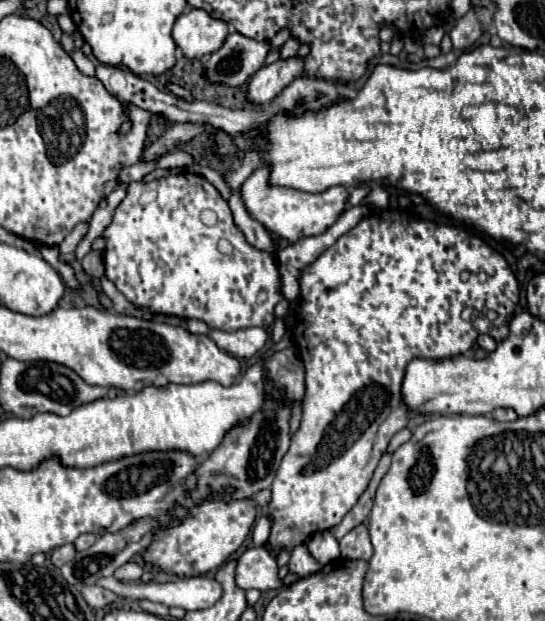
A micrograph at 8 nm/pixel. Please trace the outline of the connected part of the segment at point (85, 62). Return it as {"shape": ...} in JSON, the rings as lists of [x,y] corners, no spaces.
{"shape":[[[75,31],[71,37],[73,37],[73,43],[75,43],[75,49],[73,49],[71,59],[75,61],[77,69],[79,69],[81,73],[85,73],[85,75],[95,75],[95,65],[81,53],[81,33]]]}

